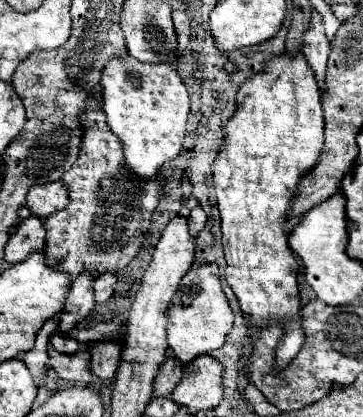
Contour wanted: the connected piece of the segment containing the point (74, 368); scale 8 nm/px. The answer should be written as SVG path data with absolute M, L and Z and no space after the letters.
M49 349L49 361L51 361L51 369L65 381L83 383L83 385L93 381L87 351L77 351L75 355L63 355L57 353L55 349Z

